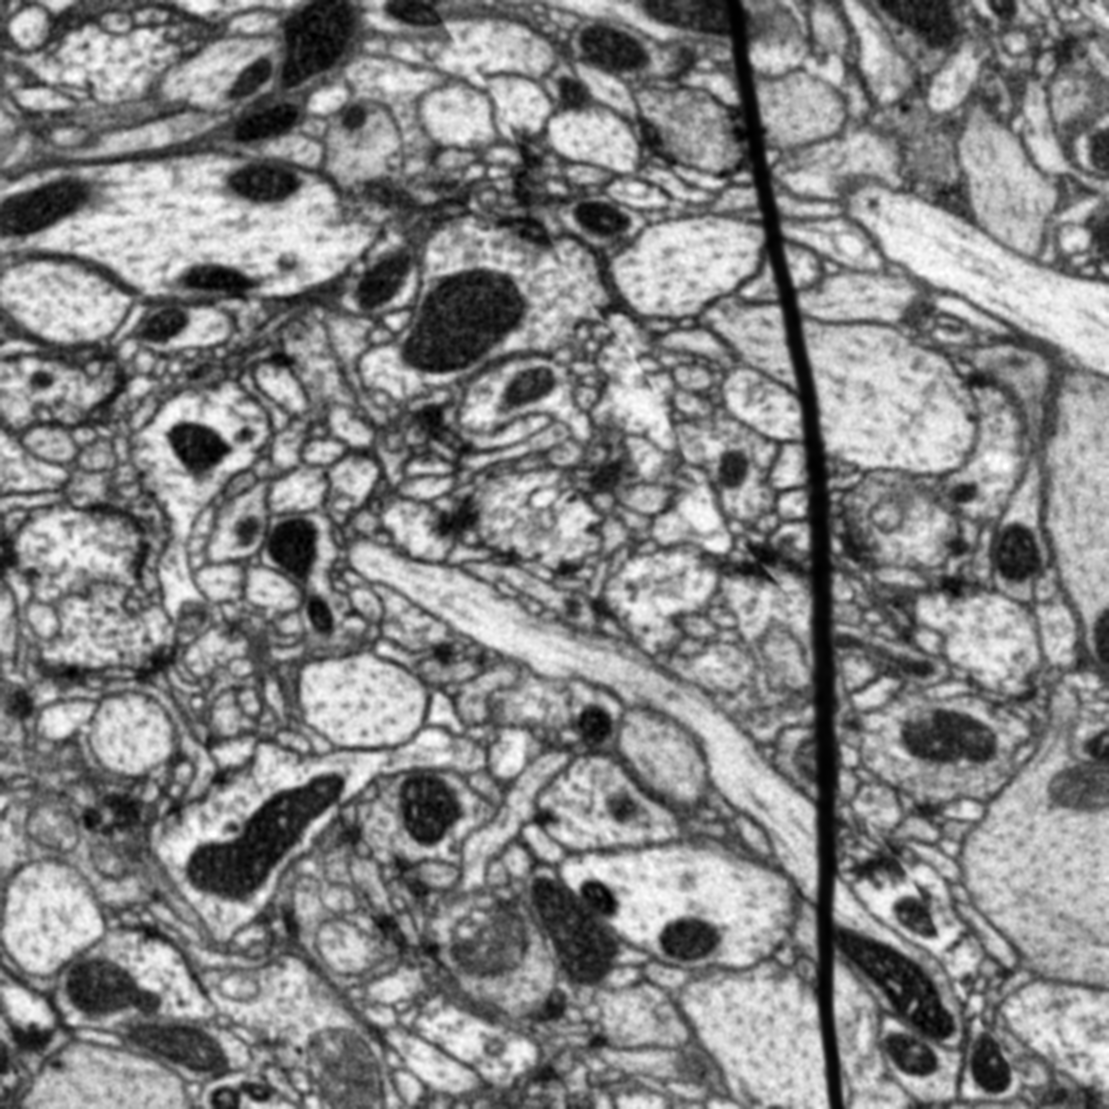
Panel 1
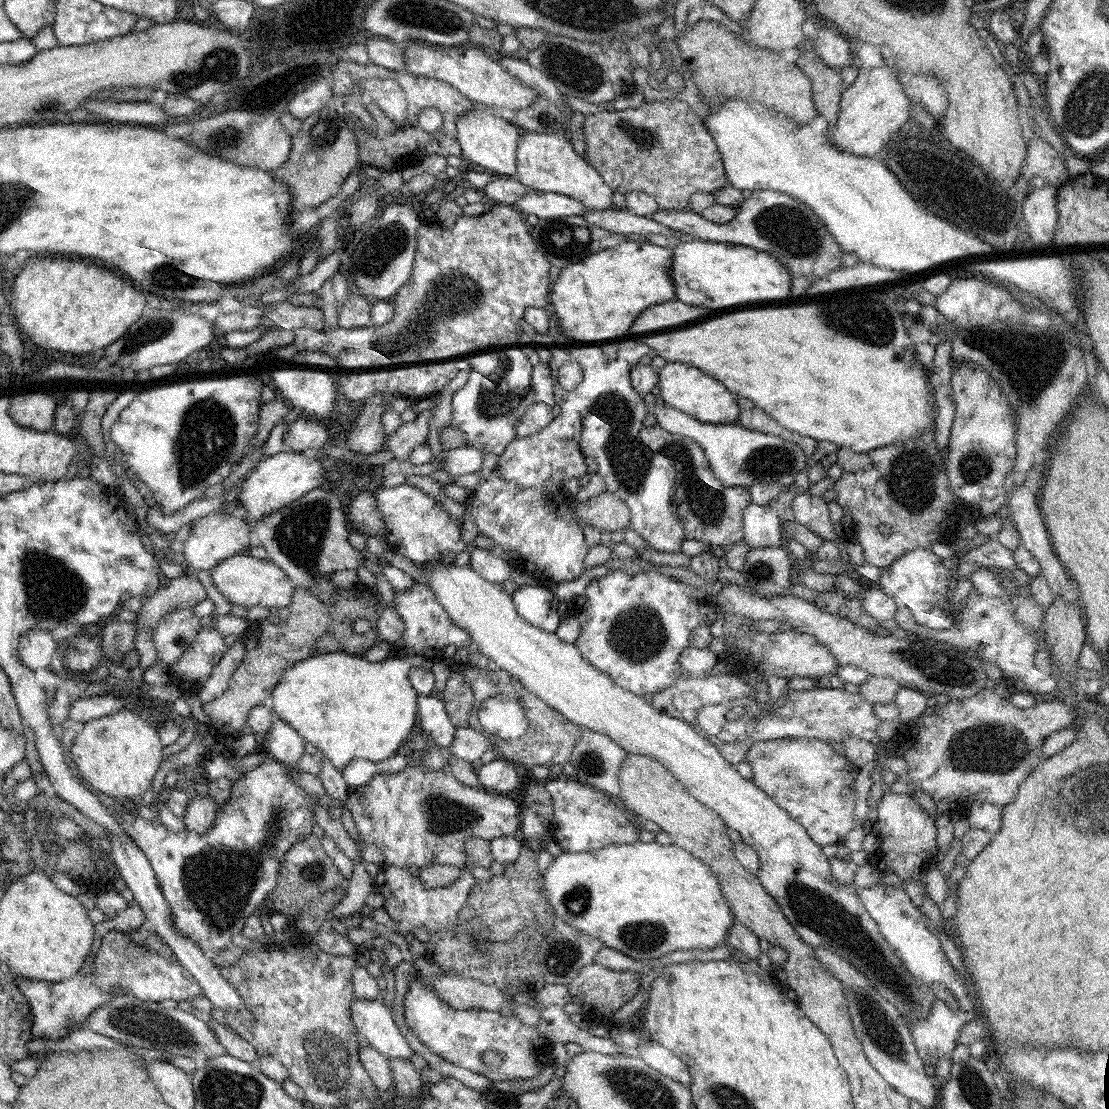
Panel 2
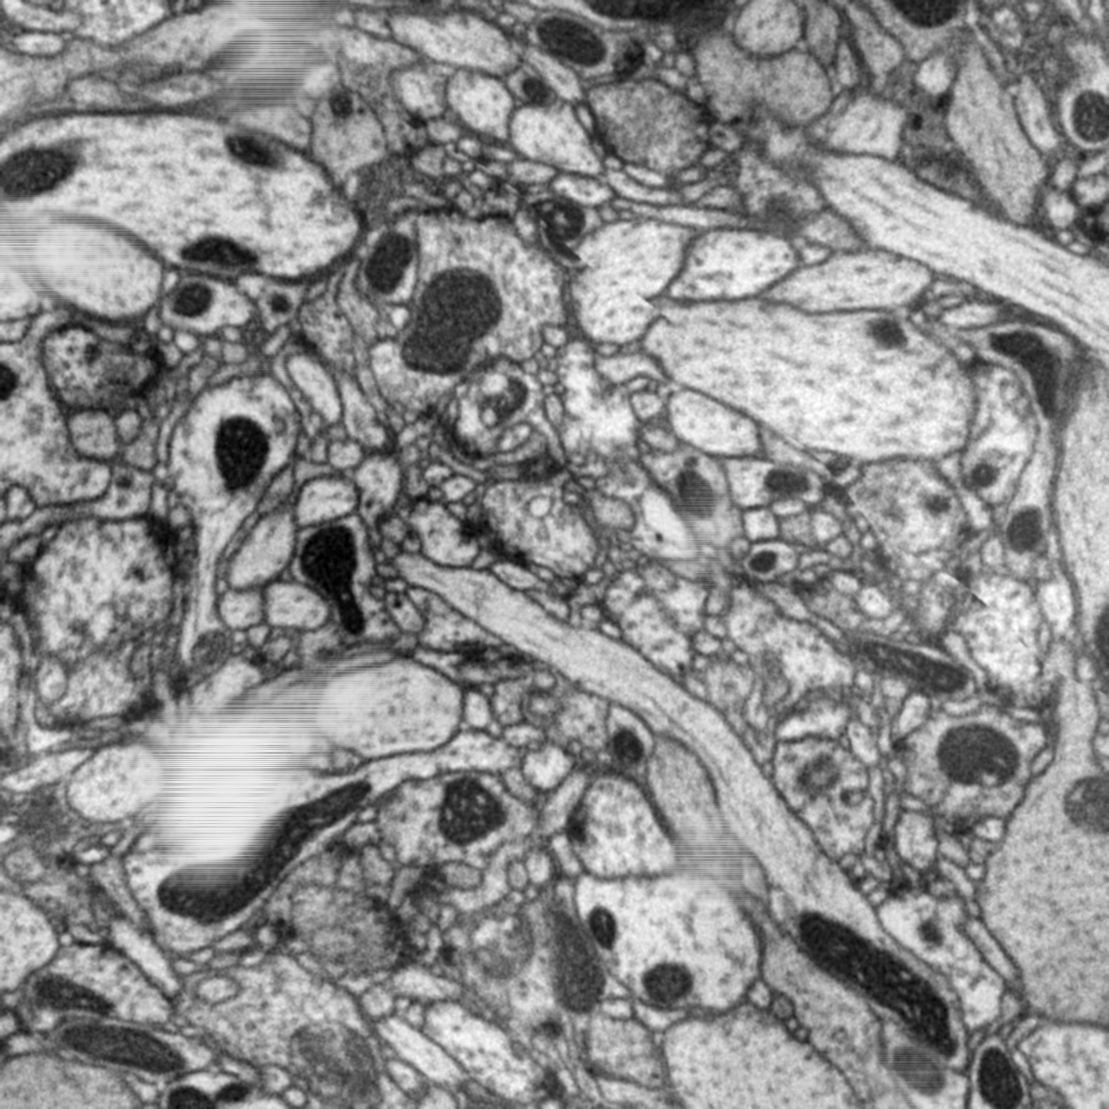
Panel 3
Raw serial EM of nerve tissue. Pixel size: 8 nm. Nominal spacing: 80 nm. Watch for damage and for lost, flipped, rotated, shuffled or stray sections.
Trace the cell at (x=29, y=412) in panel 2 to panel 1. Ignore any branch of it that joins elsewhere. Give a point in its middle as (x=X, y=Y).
(x=51, y=443)

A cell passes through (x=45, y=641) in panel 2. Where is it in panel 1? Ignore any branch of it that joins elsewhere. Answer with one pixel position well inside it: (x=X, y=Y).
(x=44, y=619)

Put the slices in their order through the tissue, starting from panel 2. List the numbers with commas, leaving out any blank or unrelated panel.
2, 3, 1

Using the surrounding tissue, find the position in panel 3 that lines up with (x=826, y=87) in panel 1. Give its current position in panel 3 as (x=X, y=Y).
(x=818, y=71)

